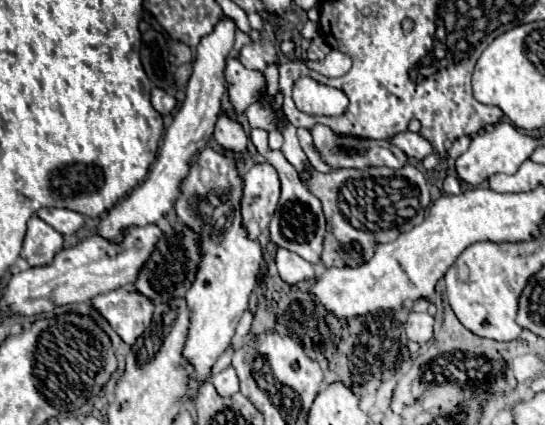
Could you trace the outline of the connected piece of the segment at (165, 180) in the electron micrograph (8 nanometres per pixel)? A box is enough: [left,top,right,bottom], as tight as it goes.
[94,19,234,243]

